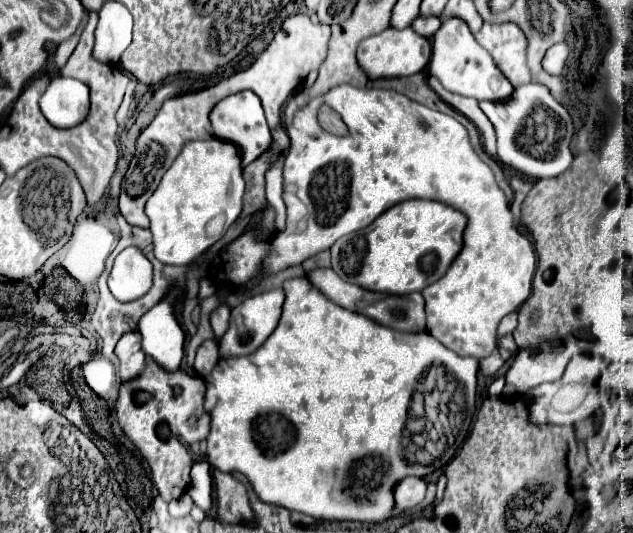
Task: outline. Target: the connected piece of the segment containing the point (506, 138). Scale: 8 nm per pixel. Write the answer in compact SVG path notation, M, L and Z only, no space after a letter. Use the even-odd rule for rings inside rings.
M530 82L530 84L524 84L520 88L516 88L512 92L512 96L508 98L508 102L480 102L480 108L484 110L484 114L488 114L488 118L492 120L492 124L496 126L496 136L498 136L498 156L504 164L516 168L518 172L534 178L534 180L542 180L542 178L554 178L562 172L566 172L574 160L574 154L570 150L570 142L572 142L572 136L574 136L574 122L572 122L572 116L570 112L550 94L550 90L544 86L544 84L536 84L536 82ZM534 108L550 108L554 114L558 114L560 118L560 124L564 126L564 136L552 146L552 156L532 156L532 152L520 144L520 136L524 134L526 130L526 122L530 118L530 114L534 112Z

